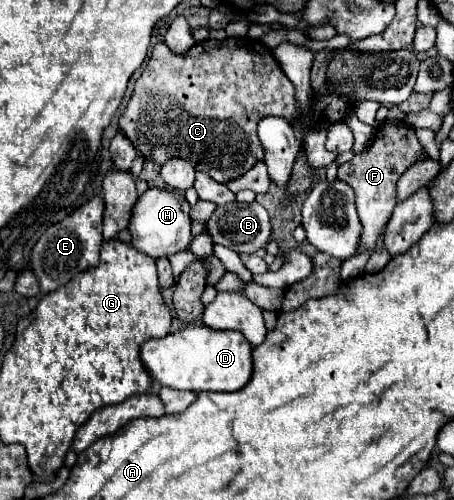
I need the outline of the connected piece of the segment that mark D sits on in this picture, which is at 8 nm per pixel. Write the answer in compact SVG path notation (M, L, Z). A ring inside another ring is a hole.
M187 324L163 338L151 338L141 348L141 360L161 386L193 392L235 392L241 390L253 374L253 346L235 330L213 330L205 324Z

